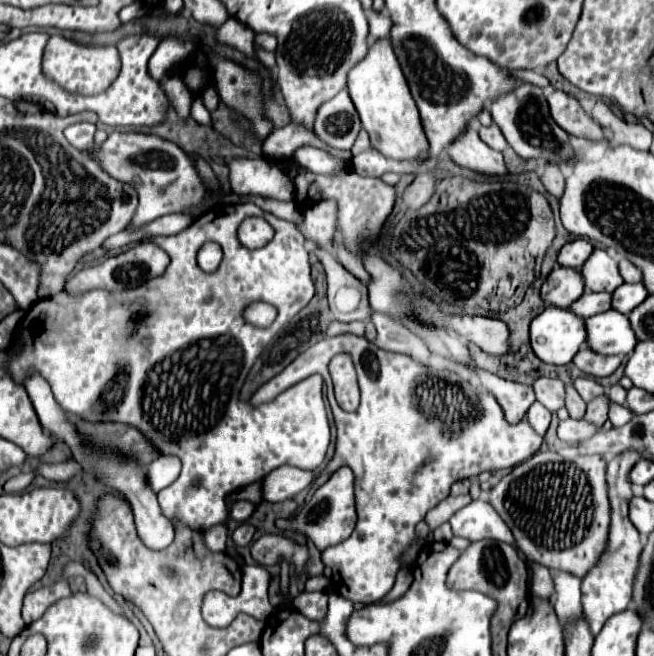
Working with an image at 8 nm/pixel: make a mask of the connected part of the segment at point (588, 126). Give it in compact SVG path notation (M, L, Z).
M554 90L548 94L550 114L560 128L564 128L572 136L588 138L588 140L602 140L604 128L592 120L592 116L578 104L576 98L568 96L562 90Z

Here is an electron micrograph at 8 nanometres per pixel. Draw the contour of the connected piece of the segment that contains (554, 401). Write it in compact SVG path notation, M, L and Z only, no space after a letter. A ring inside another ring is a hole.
M538 378L534 382L534 392L536 400L542 402L550 412L556 412L558 408L564 406L564 396L566 396L566 384L556 378Z

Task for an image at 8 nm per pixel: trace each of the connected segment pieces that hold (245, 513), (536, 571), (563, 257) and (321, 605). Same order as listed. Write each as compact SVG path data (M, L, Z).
M238 502L238 504L232 508L230 518L232 518L232 520L240 520L240 522L244 522L244 520L248 520L248 518L252 516L254 508L256 508L256 504L252 504L252 502Z
M528 562L528 568L530 568L532 594L540 596L540 598L552 598L554 596L554 582L552 582L548 570L544 566L532 564L532 562Z
M574 240L574 242L568 242L560 252L558 252L558 264L560 266L566 266L566 268L574 268L574 270L580 270L580 266L588 260L588 256L592 254L592 244L588 240Z
M323 591L323 594L316 592L310 594L309 599L307 599L306 596L304 599L293 599L292 606L294 606L302 616L320 622L320 620L326 618L326 612L328 612L328 594L326 591Z

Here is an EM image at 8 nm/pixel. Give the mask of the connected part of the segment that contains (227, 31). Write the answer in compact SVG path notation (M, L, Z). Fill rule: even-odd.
M228 18L218 30L216 30L216 42L218 44L226 44L226 46L232 46L236 48L238 52L246 54L248 58L256 58L256 52L254 52L254 32L250 28L246 28L244 24L236 22L236 18Z

